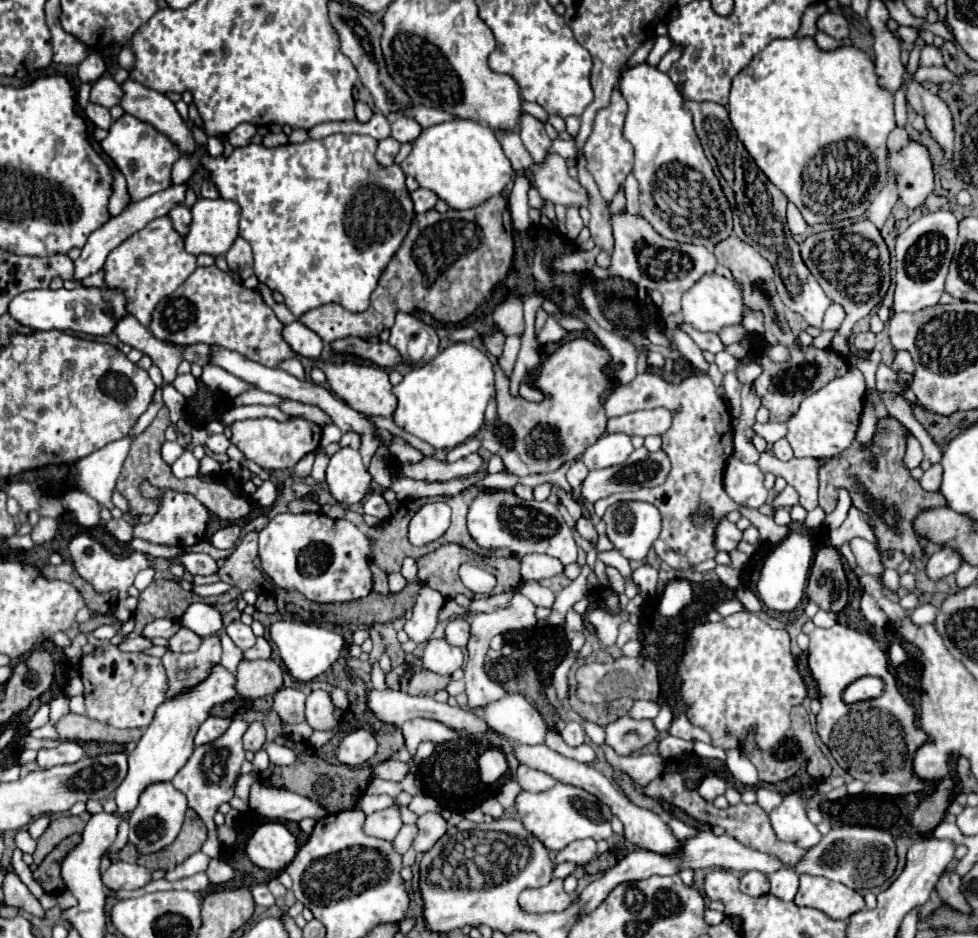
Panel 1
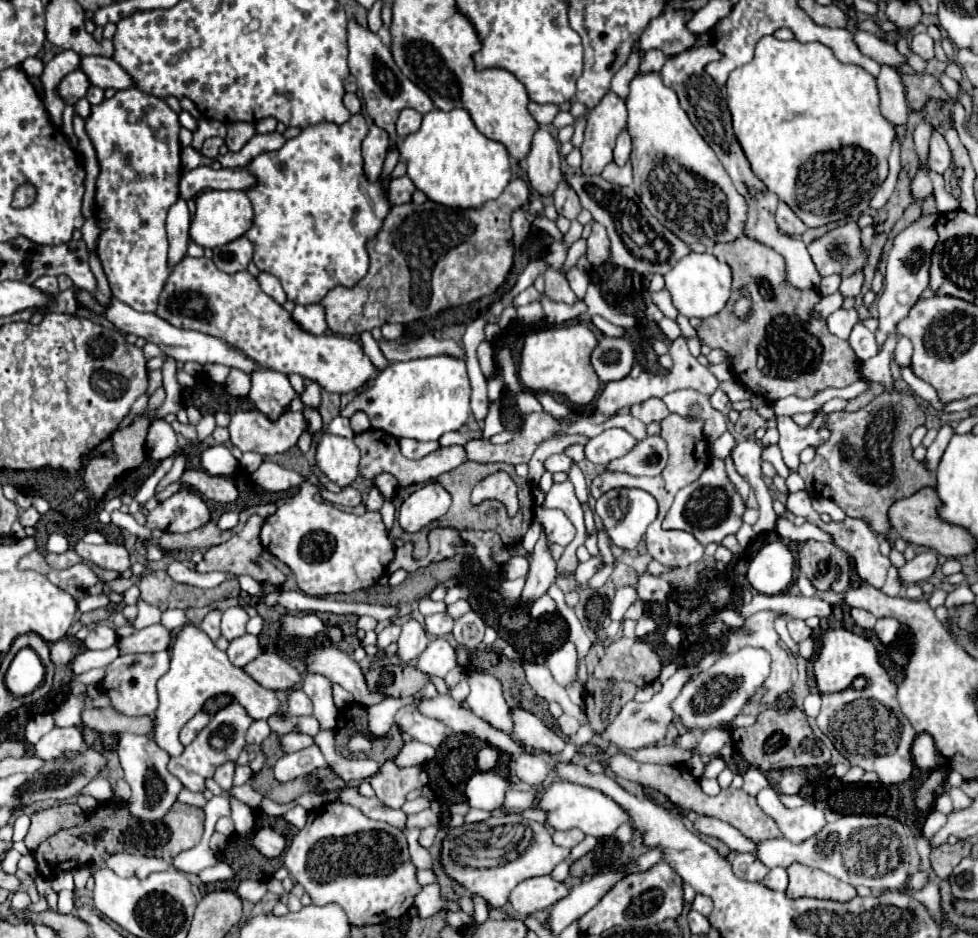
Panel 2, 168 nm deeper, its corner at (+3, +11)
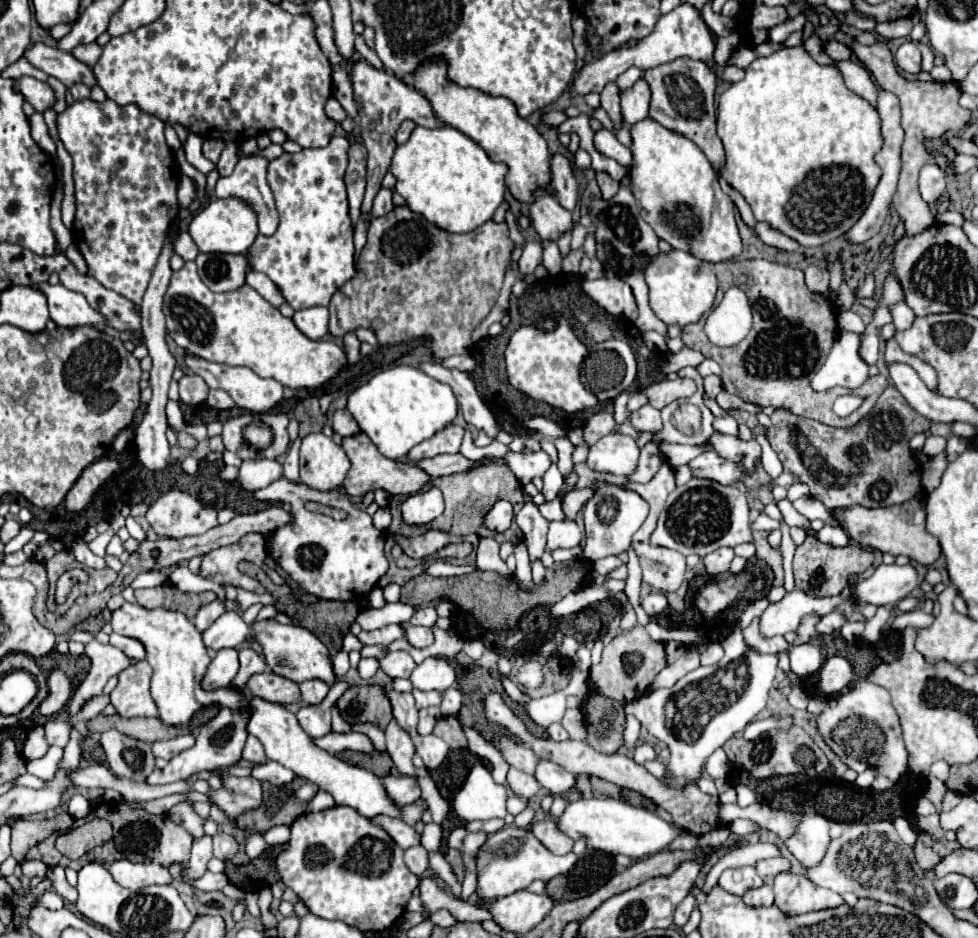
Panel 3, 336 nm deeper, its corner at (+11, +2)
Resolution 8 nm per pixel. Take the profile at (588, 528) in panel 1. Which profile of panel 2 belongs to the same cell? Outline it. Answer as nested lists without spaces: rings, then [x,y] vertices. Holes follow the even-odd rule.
[[[570,481],[554,483],[552,489],[546,495],[544,505],[546,507],[558,507],[558,509],[562,509],[566,513],[566,517],[574,523],[576,537],[578,539],[586,537],[586,531],[584,531],[584,511],[582,511],[580,501],[574,495],[574,487],[572,487]]]

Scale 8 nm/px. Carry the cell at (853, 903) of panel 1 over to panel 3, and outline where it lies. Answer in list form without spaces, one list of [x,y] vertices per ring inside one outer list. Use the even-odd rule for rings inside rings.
[[[780,872],[774,878],[774,904],[786,916],[798,916],[814,910],[836,908],[842,902],[844,900],[840,894],[816,886],[806,876]]]

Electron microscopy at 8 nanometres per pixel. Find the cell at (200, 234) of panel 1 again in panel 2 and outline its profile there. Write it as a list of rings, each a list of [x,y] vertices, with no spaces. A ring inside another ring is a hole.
[[[202,191],[196,197],[196,213],[190,225],[190,239],[202,247],[220,247],[242,237],[252,223],[254,211],[244,191]]]

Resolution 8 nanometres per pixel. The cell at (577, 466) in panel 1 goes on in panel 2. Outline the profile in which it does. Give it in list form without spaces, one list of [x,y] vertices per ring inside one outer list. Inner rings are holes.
[[[560,453],[560,455],[552,455],[552,457],[548,457],[546,463],[544,463],[544,467],[546,467],[548,471],[552,471],[552,473],[556,473],[556,471],[570,471],[572,463],[574,463],[574,461],[572,461],[568,455]]]

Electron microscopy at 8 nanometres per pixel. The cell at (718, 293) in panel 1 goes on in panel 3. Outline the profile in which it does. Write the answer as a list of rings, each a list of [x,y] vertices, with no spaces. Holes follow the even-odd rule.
[[[684,250],[660,252],[654,256],[644,270],[644,280],[648,284],[650,308],[664,324],[686,326],[698,322],[700,316],[712,308],[716,296],[716,276],[712,266]]]

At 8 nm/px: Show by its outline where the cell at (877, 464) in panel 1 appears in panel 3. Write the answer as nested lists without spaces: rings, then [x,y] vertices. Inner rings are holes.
[[[888,386],[872,412],[850,428],[832,428],[796,416],[786,408],[776,408],[770,414],[770,420],[772,426],[766,428],[766,438],[784,470],[794,472],[800,482],[808,484],[812,496],[828,508],[854,504],[866,508],[894,506],[922,492],[920,464],[908,442],[914,434],[926,432],[932,422],[912,410],[894,386]]]

